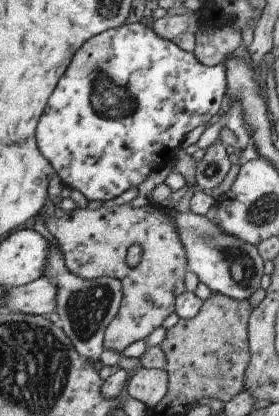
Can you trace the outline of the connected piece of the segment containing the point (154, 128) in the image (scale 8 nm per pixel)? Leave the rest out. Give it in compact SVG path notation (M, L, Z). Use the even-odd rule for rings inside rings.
M136 22L136 24L122 24L119 28L110 28L101 34L92 36L92 39L86 40L78 48L78 52L74 54L72 64L66 68L66 74L60 78L56 90L52 92L52 96L48 100L48 106L44 108L42 118L38 122L38 128L36 128L38 148L40 148L42 156L52 165L55 173L60 176L65 186L78 190L88 201L106 202L114 200L132 186L138 188L152 171L173 164L187 134L203 124L209 124L212 118L217 116L226 90L228 90L228 86L226 86L228 84L227 74L228 70L223 63L213 66L200 64L200 60L196 60L196 56L192 52L185 52L178 48L174 42L164 40L145 24Z

